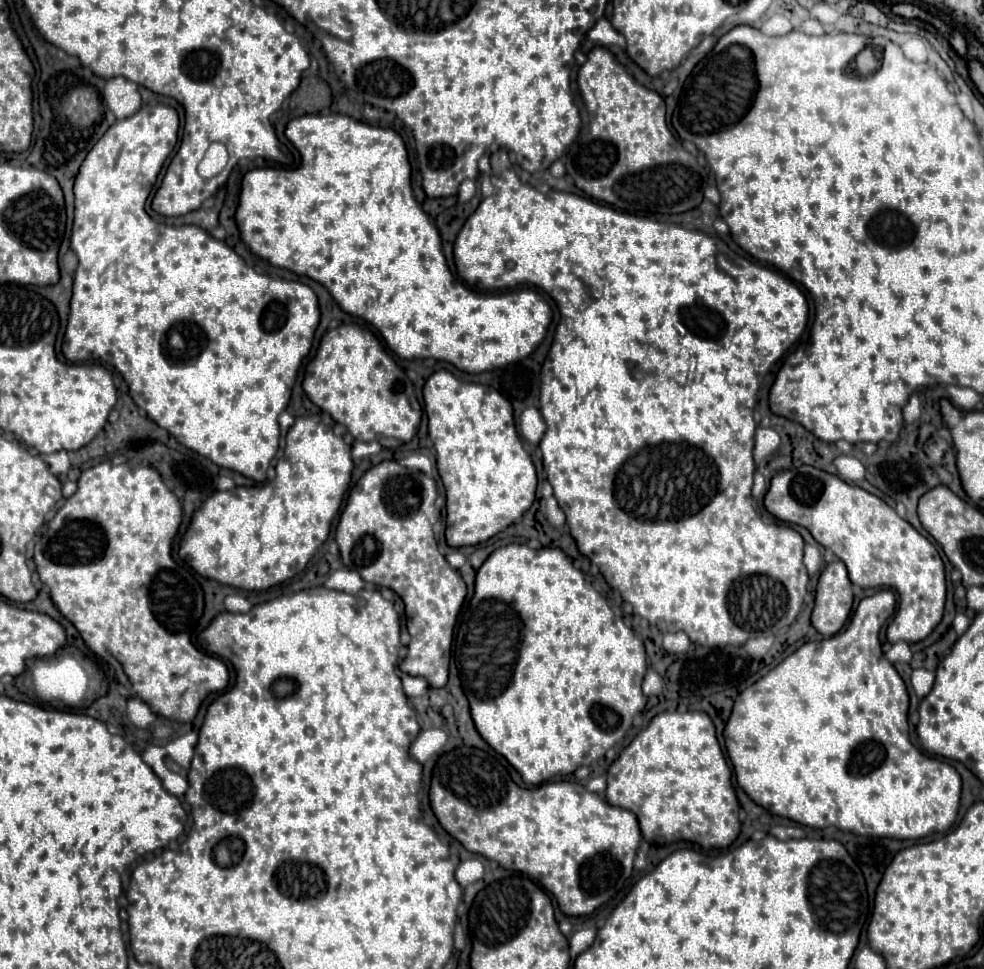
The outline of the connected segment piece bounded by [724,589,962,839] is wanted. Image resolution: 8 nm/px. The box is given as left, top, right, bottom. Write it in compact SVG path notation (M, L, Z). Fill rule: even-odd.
M888 589L878 591L872 597L864 597L858 603L856 613L852 615L850 623L840 633L836 633L834 637L822 639L822 641L804 643L802 647L798 647L798 651L788 655L782 663L778 663L772 671L768 671L762 679L758 679L750 687L746 687L736 697L732 713L724 725L724 743L726 743L726 751L730 755L730 761L734 765L736 781L754 803L758 803L760 807L768 809L774 815L788 817L788 819L808 825L808 827L834 825L842 831L852 831L856 835L868 835L868 837L920 839L920 837L932 835L936 831L946 831L954 823L954 819L958 815L958 805L960 805L960 787L962 787L960 775L950 765L930 759L930 757L922 755L916 747L912 747L910 737L908 737L908 691L906 691L902 677L894 669L894 665L888 663L882 655L878 633L880 633L880 627L894 615L895 609L896 597Z

